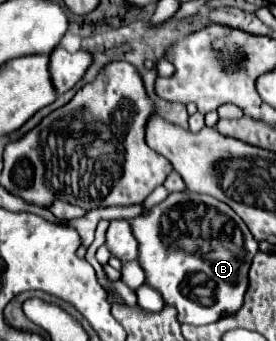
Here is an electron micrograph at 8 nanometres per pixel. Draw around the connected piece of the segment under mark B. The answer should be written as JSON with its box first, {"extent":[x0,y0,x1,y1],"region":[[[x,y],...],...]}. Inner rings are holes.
{"extent":[131,191,259,325],"region":[[[191,191],[169,193],[163,203],[147,215],[131,219],[139,241],[139,263],[145,269],[147,283],[155,287],[167,305],[179,311],[179,323],[209,325],[237,313],[249,287],[249,267],[259,243],[233,213],[229,205],[209,195]]]}

